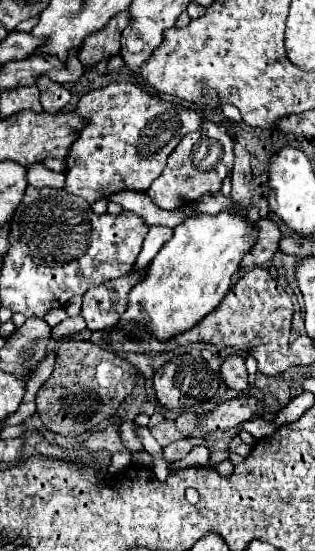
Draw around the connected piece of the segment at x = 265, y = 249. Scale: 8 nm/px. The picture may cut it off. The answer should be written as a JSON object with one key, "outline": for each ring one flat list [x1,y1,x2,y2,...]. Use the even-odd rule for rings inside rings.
{"outline":[[263,218,263,220,259,220,257,224,259,224,259,226,257,226,257,228,259,228,259,238,257,238,251,254,255,256,257,264,261,266,263,262,271,260,273,254,279,250,281,230,279,230,279,226,277,226,273,220,269,220,269,218]]}

